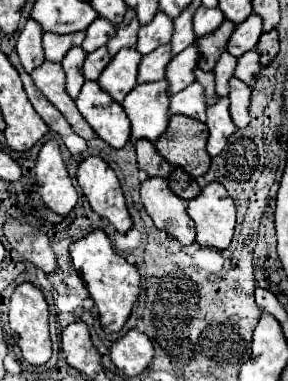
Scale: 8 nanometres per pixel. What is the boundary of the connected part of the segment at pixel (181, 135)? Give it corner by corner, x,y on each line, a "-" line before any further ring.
172,115
168,129
154,145
172,167
180,167
192,177
202,177
210,167
206,139
208,127
204,123
184,115

